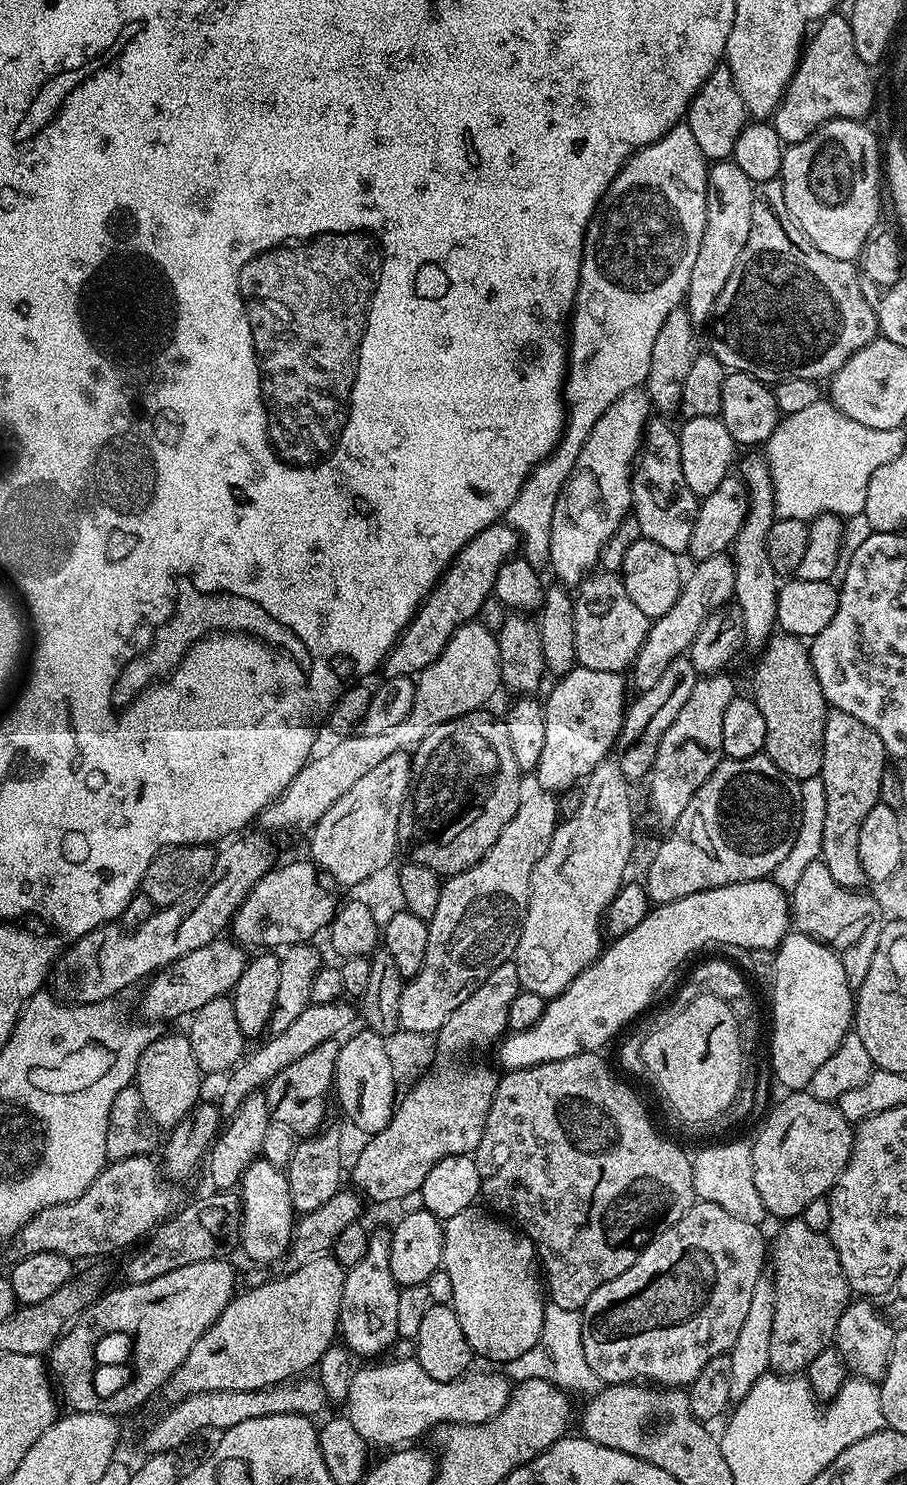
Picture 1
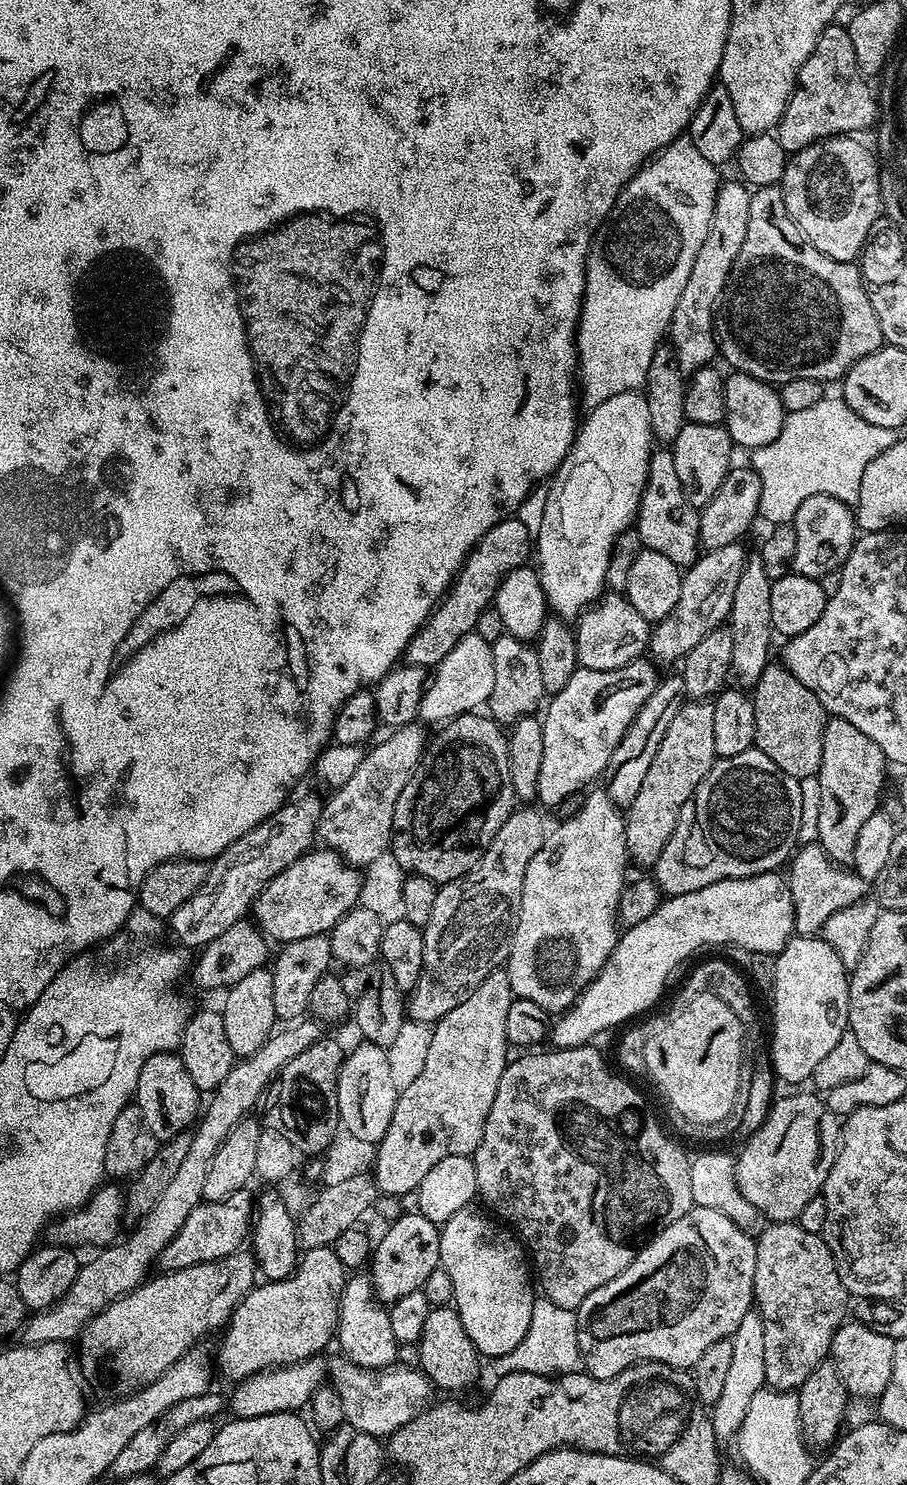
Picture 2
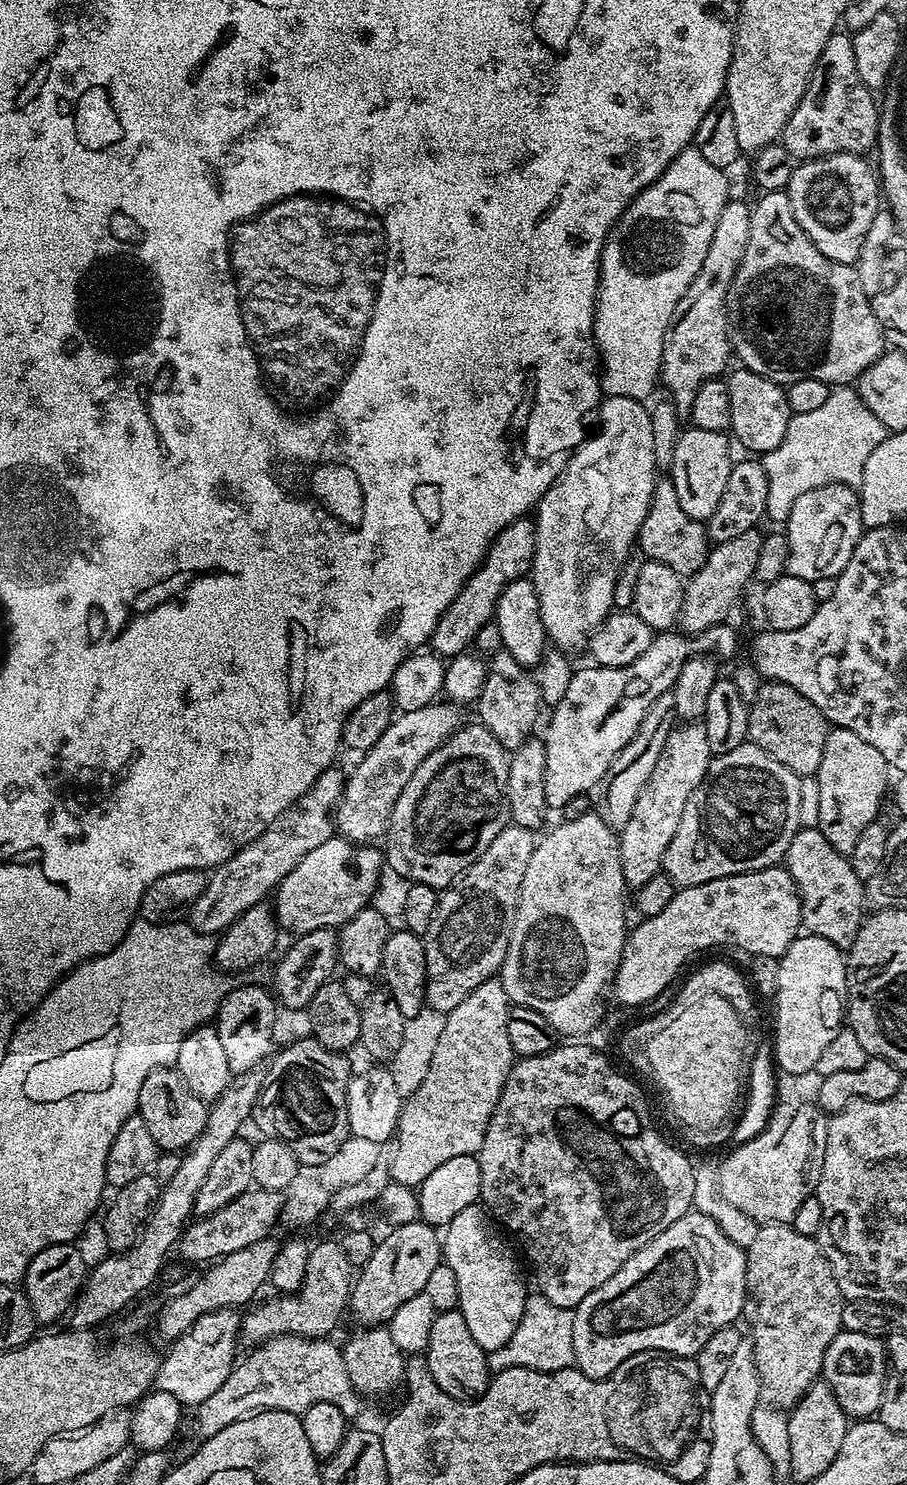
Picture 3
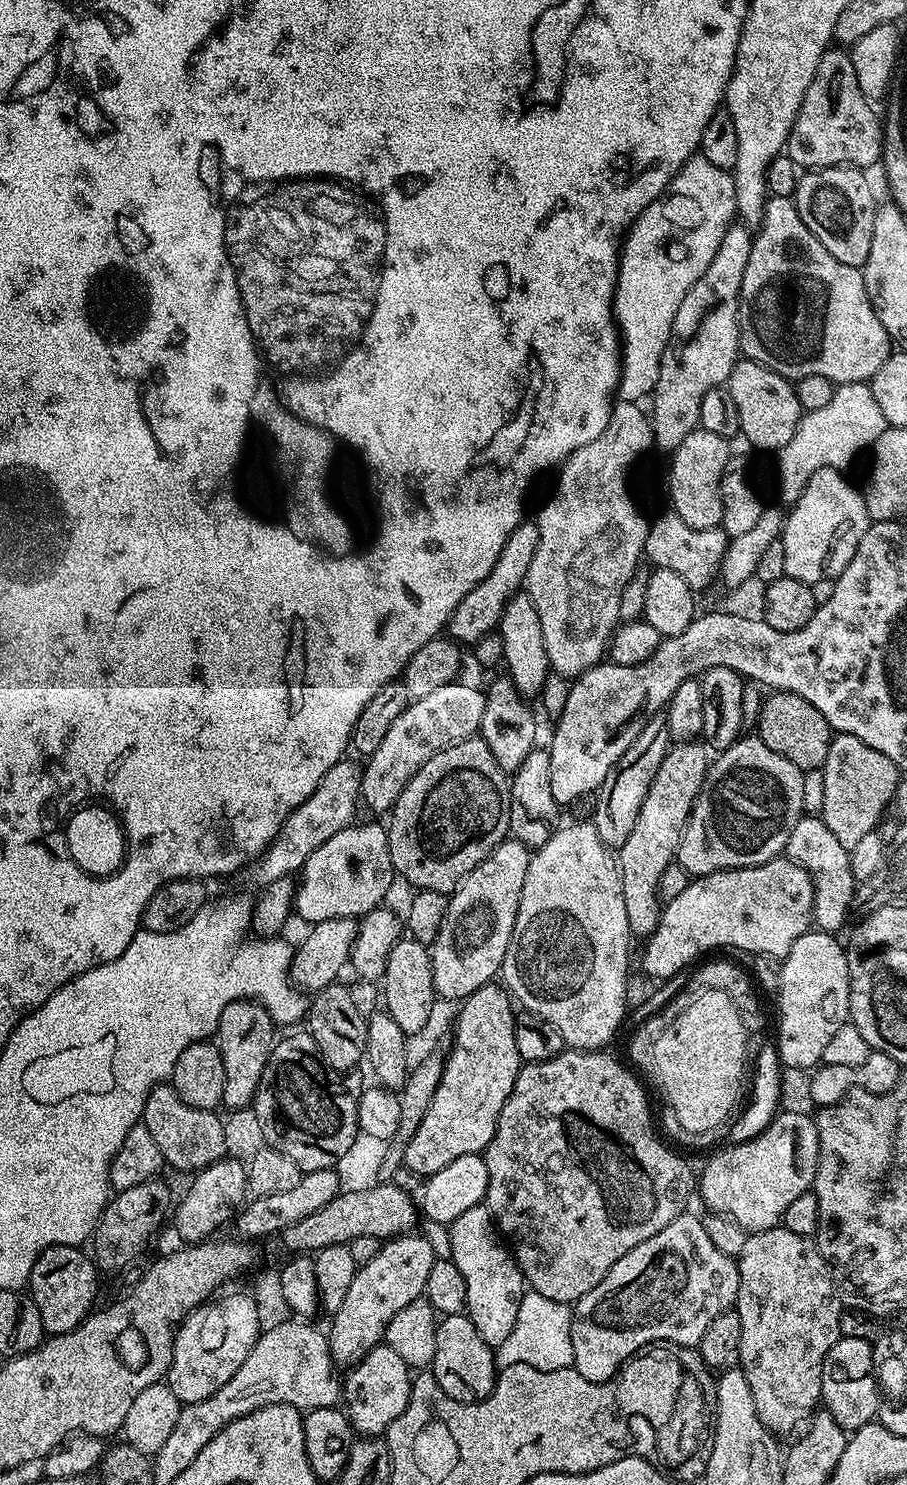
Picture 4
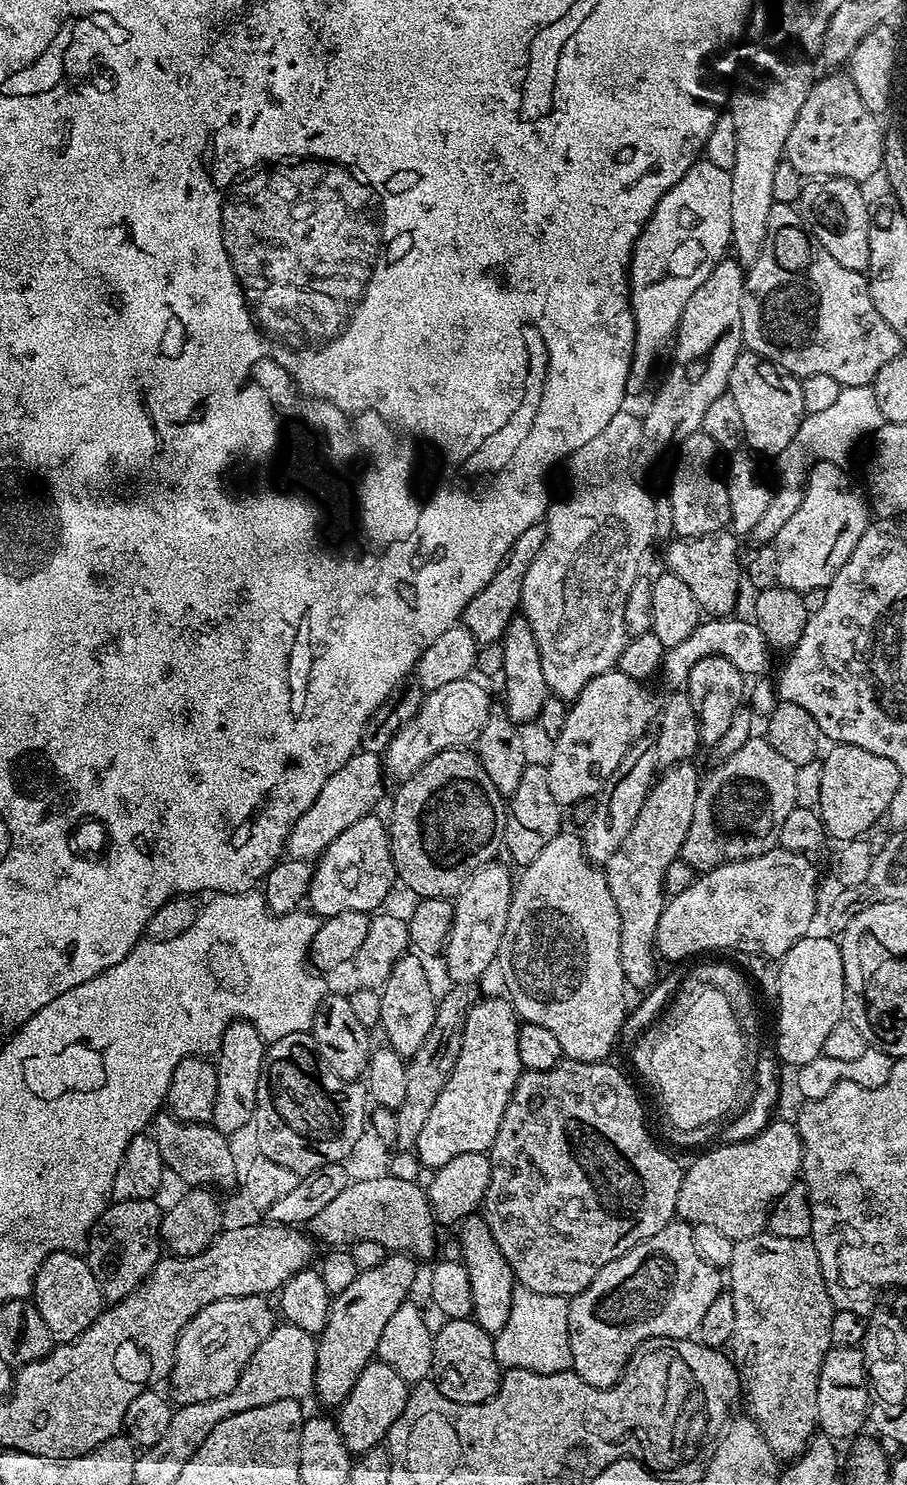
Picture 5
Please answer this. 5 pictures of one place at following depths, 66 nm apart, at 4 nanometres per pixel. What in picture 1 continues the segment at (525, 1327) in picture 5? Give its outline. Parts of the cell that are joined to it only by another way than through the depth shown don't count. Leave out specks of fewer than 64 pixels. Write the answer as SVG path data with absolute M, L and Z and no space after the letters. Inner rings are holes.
M551 1302L545 1303L544 1317L542 1318L542 1334L538 1334L538 1342L526 1350L518 1358L507 1361L502 1368L503 1375L509 1381L545 1380L565 1393L597 1391L598 1381L594 1370L586 1366L586 1354L582 1350L582 1322L580 1312L566 1310Z

